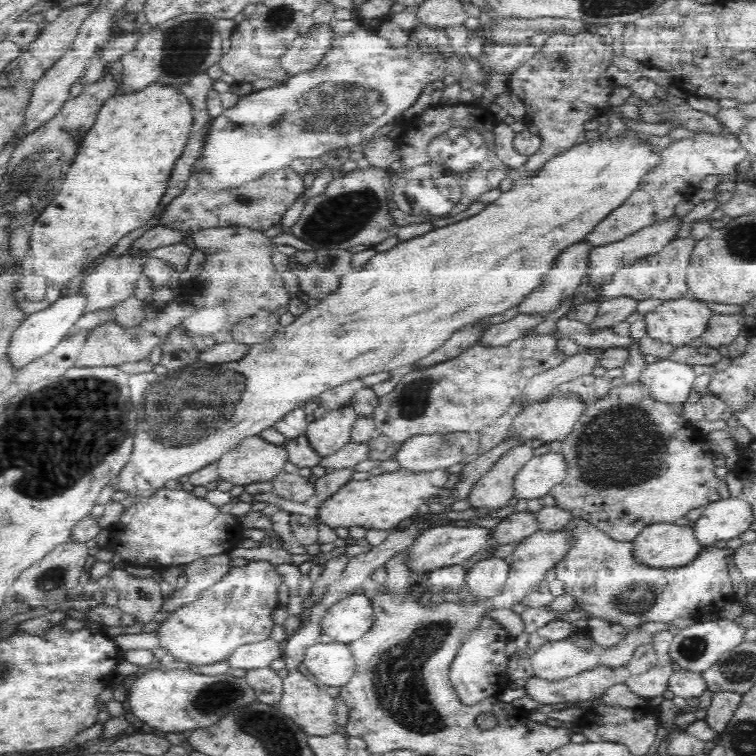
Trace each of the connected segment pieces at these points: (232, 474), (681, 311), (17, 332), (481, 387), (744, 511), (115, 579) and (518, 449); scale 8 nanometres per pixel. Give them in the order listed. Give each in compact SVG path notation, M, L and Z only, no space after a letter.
M260 435L251 436L217 460L218 480L236 486L270 481L287 460L288 455L282 447L269 444Z
M668 299L652 312L644 314L646 334L659 343L679 347L698 338L708 326L712 311L703 301Z
M73 294L62 297L45 309L25 317L18 328L14 328L10 342L8 342L8 348L6 348L6 362L10 363L14 372L24 368L35 358L42 358L62 341L70 326L82 316L84 305L85 298L81 298L79 294Z
M522 335L501 347L475 344L442 364L409 372L390 394L379 397L379 407L372 416L375 427L379 434L384 434L394 442L402 444L417 434L480 431L507 411L532 376L565 361L566 356L557 349L556 341L552 335L537 337Z
M728 497L703 506L700 518L690 524L690 530L696 542L704 547L738 538L754 521L750 506L740 497Z
M113 569L108 576L118 593L117 606L124 614L134 616L136 624L146 625L160 612L164 596L153 576L132 576L126 569Z
M529 442L510 448L490 467L490 470L474 485L468 502L477 508L500 508L512 498L516 473L534 458Z

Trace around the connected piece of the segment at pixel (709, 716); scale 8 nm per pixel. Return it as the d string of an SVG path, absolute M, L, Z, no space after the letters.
M716 692L712 696L712 700L710 700L710 706L700 714L710 725L710 728L721 733L726 728L736 708L738 708L742 696L742 694L737 694L736 692Z

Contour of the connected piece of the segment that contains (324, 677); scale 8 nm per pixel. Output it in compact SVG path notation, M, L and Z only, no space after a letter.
M314 643L306 648L301 663L321 686L344 687L356 672L355 659L345 644Z

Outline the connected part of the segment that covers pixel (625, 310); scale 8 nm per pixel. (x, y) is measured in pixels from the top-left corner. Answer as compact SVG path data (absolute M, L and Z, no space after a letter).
M620 297L600 303L594 320L590 324L586 324L590 329L590 335L604 331L605 328L611 328L614 324L626 320L630 314L637 311L636 306L637 302L628 297Z

